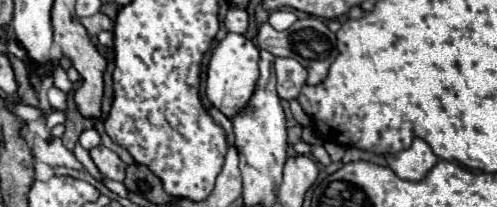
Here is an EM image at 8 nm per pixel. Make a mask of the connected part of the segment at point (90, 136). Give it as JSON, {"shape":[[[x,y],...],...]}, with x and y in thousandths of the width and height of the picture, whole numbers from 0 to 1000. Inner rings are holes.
{"shape":[[[193,623],[169,633],[169,643],[161,652],[161,700],[165,700],[173,729],[181,729],[185,710],[197,710],[197,700],[201,700],[201,652],[197,652],[197,633],[193,633]]]}

